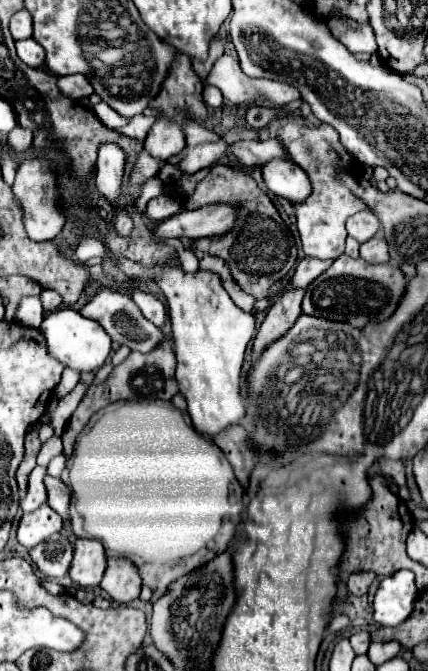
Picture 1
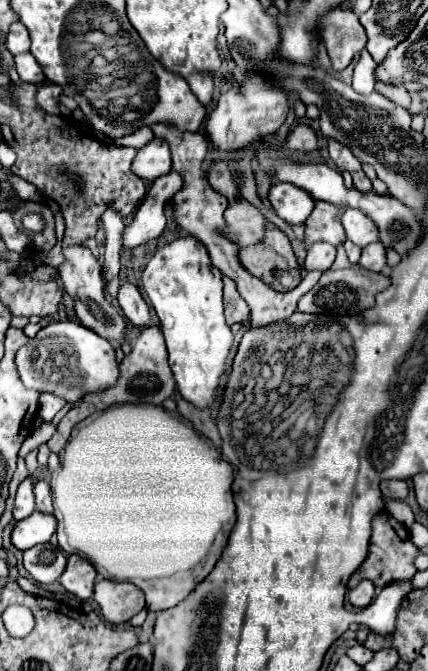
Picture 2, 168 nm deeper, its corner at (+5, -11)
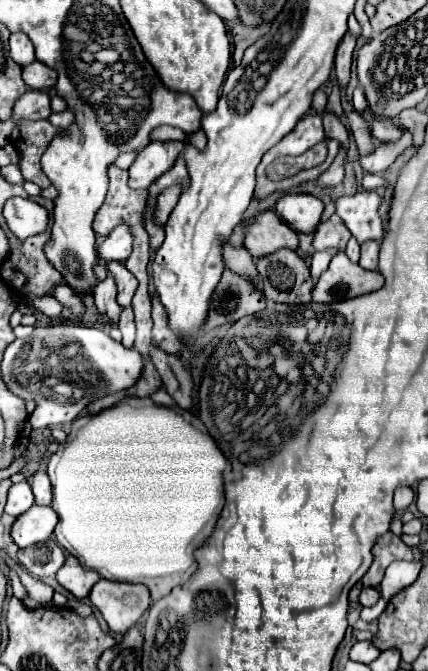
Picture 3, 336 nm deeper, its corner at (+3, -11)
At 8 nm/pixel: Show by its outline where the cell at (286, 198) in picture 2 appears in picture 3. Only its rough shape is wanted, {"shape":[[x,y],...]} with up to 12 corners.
{"shape":[[287,192],[275,212],[295,232],[313,234],[323,202]]}

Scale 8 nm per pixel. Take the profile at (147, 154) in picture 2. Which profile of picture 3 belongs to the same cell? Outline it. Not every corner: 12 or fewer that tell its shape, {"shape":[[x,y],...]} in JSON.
{"shape":[[151,142],[129,168],[131,188],[165,174],[183,142]]}

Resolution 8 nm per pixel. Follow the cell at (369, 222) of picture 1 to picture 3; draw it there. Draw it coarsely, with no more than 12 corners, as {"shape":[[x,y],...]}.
{"shape":[[375,192],[337,200],[337,214],[357,238],[381,240],[385,230]]}

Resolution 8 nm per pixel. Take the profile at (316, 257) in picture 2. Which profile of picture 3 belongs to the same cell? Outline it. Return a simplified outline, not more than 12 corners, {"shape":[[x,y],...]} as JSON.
{"shape":[[333,214],[317,226],[313,248],[345,250],[351,232]]}

